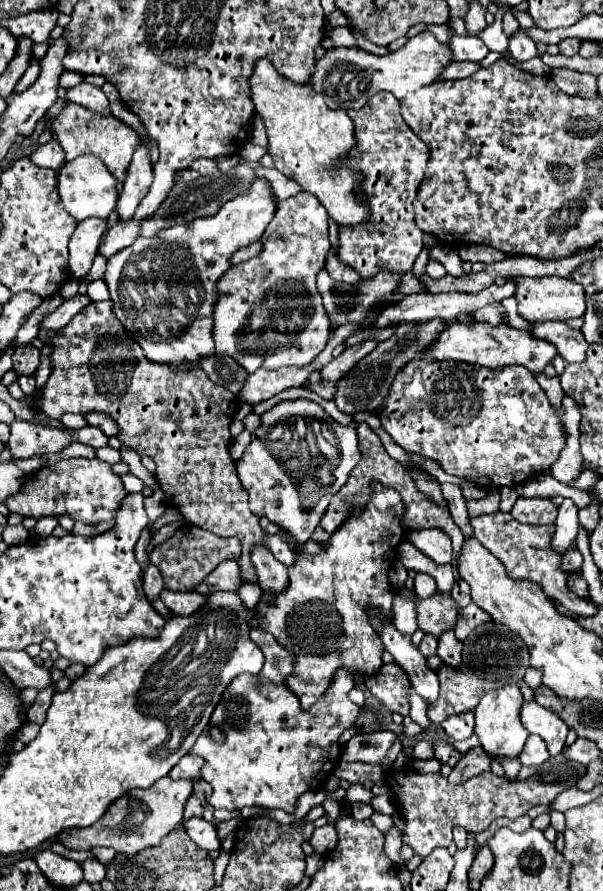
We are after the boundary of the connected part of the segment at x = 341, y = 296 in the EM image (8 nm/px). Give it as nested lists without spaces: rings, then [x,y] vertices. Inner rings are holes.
[[[325,268],[317,274],[317,286],[323,296],[325,310],[335,324],[345,322],[361,322],[375,300],[391,298],[399,284],[399,274],[377,274],[371,282],[363,282],[359,286],[343,286],[335,282]]]

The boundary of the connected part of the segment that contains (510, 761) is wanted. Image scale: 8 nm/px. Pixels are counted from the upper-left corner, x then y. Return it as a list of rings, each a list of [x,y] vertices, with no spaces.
[[[493,756],[493,759],[497,760],[500,764],[502,764],[505,774],[508,779],[514,780],[520,771],[522,765],[521,762],[519,761],[518,757],[498,757],[498,756]]]

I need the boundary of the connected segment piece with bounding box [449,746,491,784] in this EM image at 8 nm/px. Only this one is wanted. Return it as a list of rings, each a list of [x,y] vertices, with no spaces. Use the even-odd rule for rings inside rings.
[[[481,746],[479,748],[471,748],[469,752],[463,754],[459,764],[449,774],[449,782],[451,784],[465,782],[465,780],[469,780],[469,778],[489,770],[489,764],[491,764],[491,758],[489,758],[489,754]]]

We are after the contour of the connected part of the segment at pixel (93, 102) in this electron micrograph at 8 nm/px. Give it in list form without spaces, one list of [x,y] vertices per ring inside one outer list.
[[[81,82],[79,86],[67,90],[67,98],[79,106],[85,106],[89,110],[95,110],[97,114],[109,114],[109,100],[107,96],[103,94],[101,88],[93,86],[93,84],[87,84],[87,82]]]

